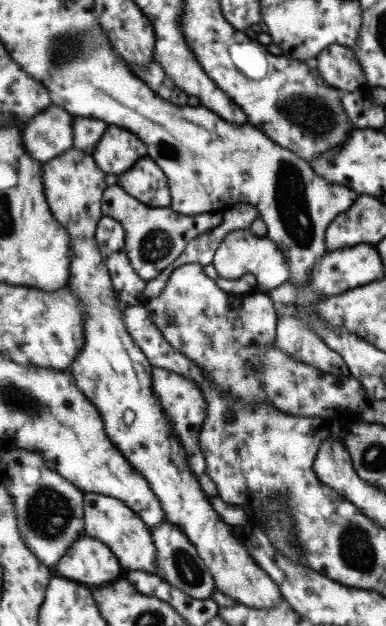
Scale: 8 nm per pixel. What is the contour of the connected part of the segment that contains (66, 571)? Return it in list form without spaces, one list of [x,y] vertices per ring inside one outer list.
[[[86,534],[80,535],[70,544],[52,570],[64,578],[84,582],[88,586],[96,584],[96,587],[123,577],[123,570],[115,554],[106,545]]]

